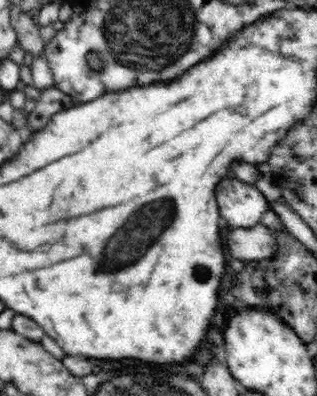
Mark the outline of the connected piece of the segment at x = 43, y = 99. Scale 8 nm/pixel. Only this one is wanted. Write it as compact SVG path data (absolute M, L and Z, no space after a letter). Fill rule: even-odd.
M51 86L51 88L42 89L40 92L40 98L35 108L25 114L24 118L25 124L33 132L43 128L54 114L75 105L75 100L61 92L58 87Z

